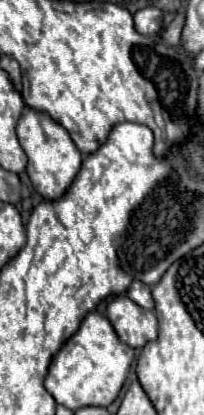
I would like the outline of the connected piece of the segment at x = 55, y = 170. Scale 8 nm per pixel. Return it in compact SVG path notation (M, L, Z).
M30 108L18 120L16 132L18 132L18 140L28 156L26 172L32 180L32 186L36 188L36 192L42 198L58 198L58 194L62 194L62 190L66 190L66 186L70 186L70 182L74 182L74 174L78 174L78 166L82 166L82 154L76 148L76 144L72 142L70 134L60 124L56 124L52 118L48 118L46 114L30 110Z

